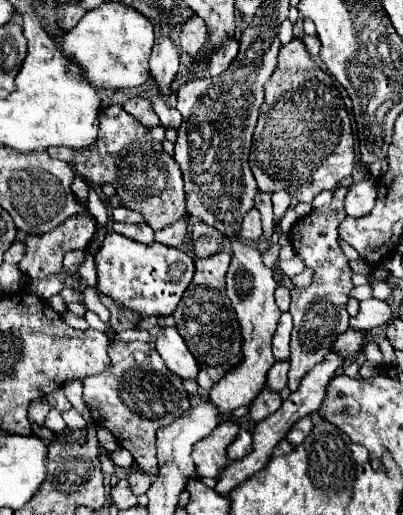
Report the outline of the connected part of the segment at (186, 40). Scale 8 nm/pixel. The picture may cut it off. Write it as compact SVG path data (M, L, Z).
M198 16L188 18L186 24L182 24L182 28L180 28L178 42L180 42L180 50L184 54L188 54L192 62L200 62L202 56L206 54L208 43L208 33L204 20Z

